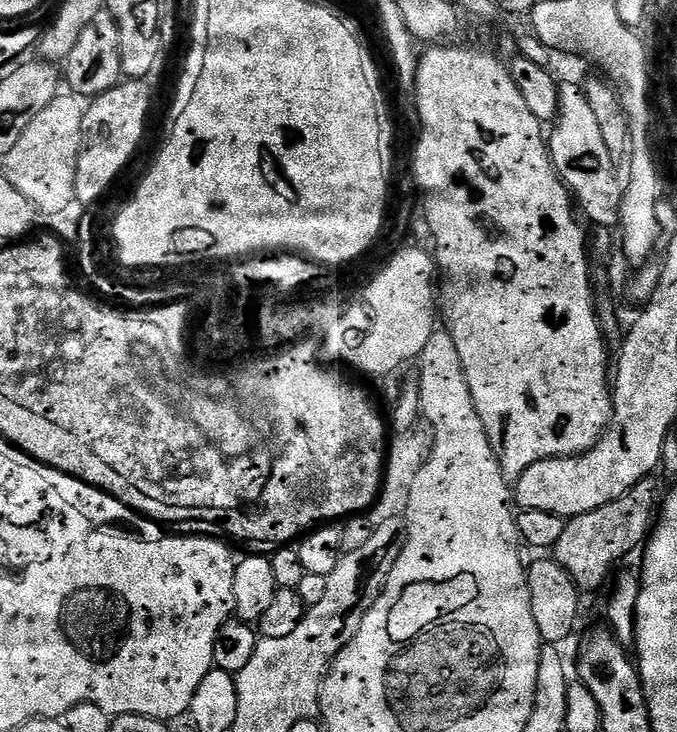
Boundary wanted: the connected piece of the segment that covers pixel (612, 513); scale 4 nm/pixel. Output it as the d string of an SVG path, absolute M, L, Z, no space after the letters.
M652 478L644 479L630 489L624 497L598 510L573 516L565 523L562 538L558 538L554 549L554 558L564 567L566 574L574 578L581 593L588 594L595 588L602 587L604 583L605 587L617 567L615 564L647 541L654 527L654 517L658 512L658 496L656 500L654 481L655 479Z

